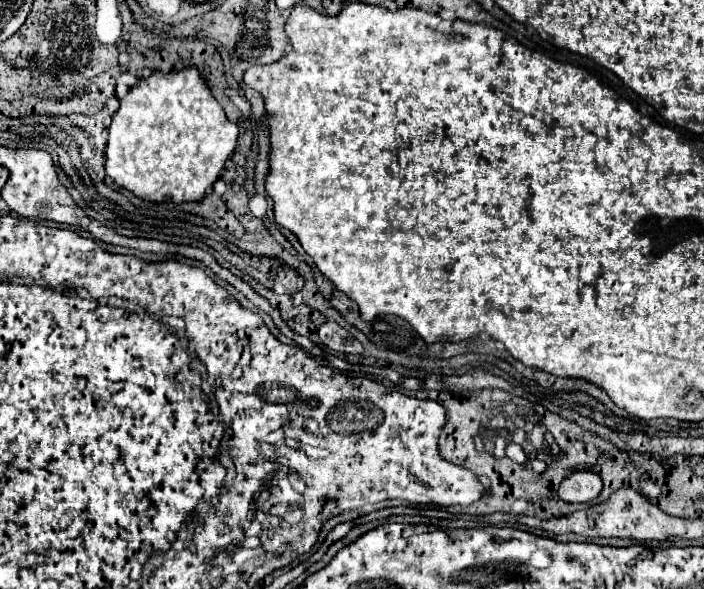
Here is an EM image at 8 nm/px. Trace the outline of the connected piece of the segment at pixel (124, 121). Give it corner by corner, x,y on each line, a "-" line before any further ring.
194,67
170,73
154,71
150,77
140,79
120,101
120,109
114,113
108,127
104,169
116,185
148,203
164,203
166,199
172,199
174,203
202,201
206,191
218,179
226,159
236,149
238,131
238,125
224,115
224,109
212,97
208,85

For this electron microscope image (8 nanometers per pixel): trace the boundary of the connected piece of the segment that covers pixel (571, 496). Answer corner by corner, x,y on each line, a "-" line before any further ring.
574,471
560,483
558,495
568,503
588,503
602,491
602,479
594,471

